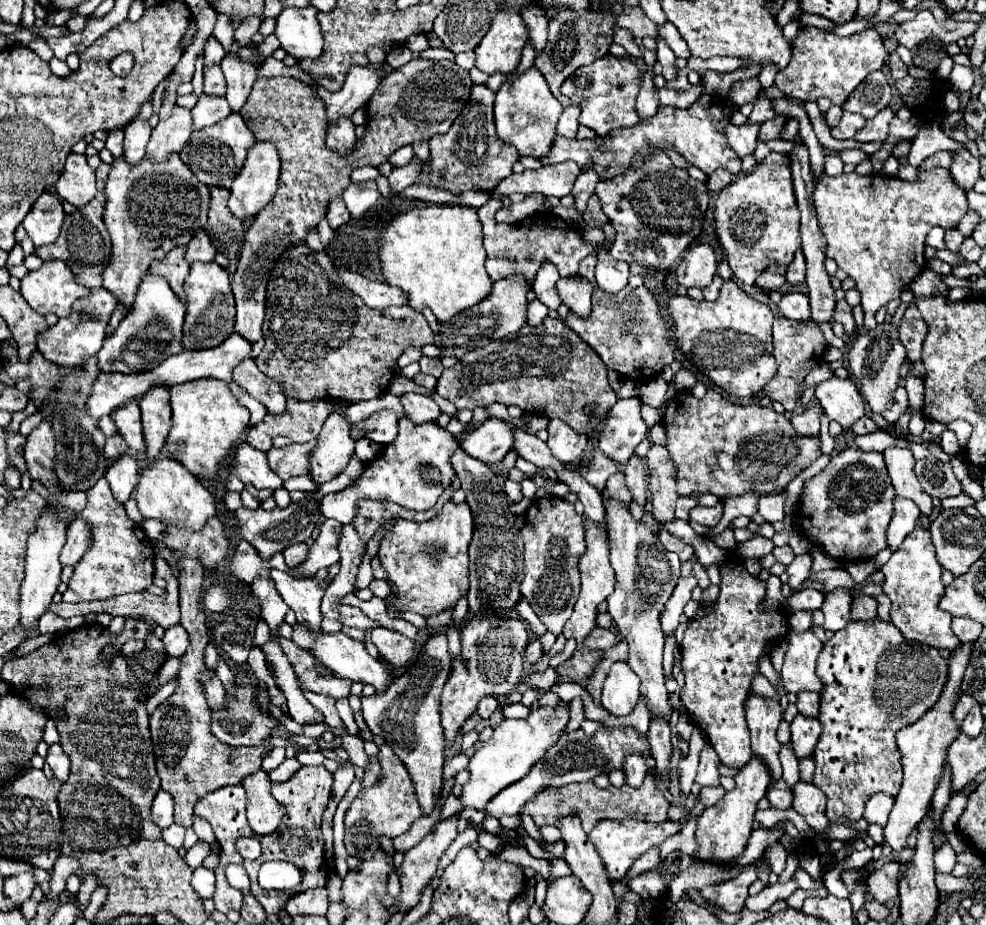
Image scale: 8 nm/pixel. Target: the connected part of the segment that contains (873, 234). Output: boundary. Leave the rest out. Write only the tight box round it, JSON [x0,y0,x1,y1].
[813,168,967,328]

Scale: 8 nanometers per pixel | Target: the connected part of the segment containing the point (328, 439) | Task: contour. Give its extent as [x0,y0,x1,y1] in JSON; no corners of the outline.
[309,412,353,484]

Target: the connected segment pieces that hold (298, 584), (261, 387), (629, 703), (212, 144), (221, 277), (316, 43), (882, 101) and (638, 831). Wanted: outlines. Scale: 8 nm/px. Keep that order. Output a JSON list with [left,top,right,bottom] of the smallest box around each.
[[271,563,339,632],[233,360,287,416],[601,662,639,716],[179,112,257,188],[183,262,235,350],[275,6,323,60],[845,70,891,118],[589,820,681,880]]

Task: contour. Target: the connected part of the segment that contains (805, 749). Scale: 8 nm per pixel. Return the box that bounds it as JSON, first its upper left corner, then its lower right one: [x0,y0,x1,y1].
[791,714,821,760]

